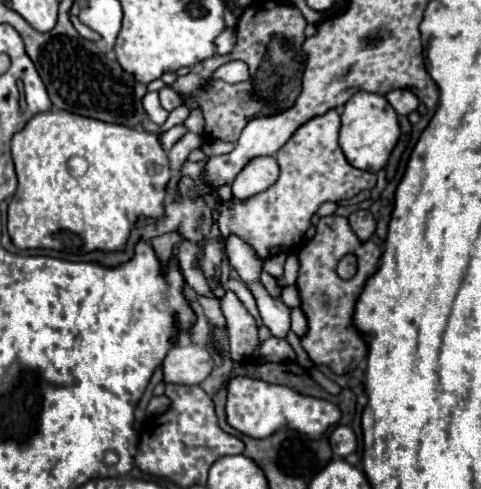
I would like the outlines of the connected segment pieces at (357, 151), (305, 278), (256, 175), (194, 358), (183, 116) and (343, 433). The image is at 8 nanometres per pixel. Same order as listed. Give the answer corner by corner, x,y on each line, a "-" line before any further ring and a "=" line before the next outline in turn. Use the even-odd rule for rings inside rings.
358,91
350,101
344,105
342,111
342,129
340,129
340,147
348,159
348,163
356,169
364,171
380,171
388,157
398,143
400,127
398,127
398,115
392,109
392,105
386,101
384,95
=
338,215
322,217
316,235
300,251
300,273
296,287
302,299
302,311
308,319
308,333
302,337
302,347
314,365
328,365
336,375
344,375
354,369
356,353
364,359
368,353
366,341
360,337
352,323
356,301
366,285
366,281
376,273
378,261
382,257
380,247
374,241
360,241
348,221
-
344,255
354,255
358,261
358,271
352,279
344,281
336,275
336,265
=
256,157
250,161
232,183
232,195
238,201
248,201
256,193
266,191
278,179
278,163
274,157
=
174,345
164,359
164,381
180,385
202,383
214,367
212,355
200,345
=
184,103
169,113
169,116
165,123
161,126
161,133
164,133
174,125
182,124
188,118
190,109
=
338,425
330,435
330,447
336,457
346,457
356,451
356,435
350,427

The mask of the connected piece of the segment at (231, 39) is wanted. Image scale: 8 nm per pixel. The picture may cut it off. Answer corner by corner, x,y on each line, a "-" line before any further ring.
226,29
218,39
216,39
216,53
218,55
228,55
236,45
236,33
234,29

